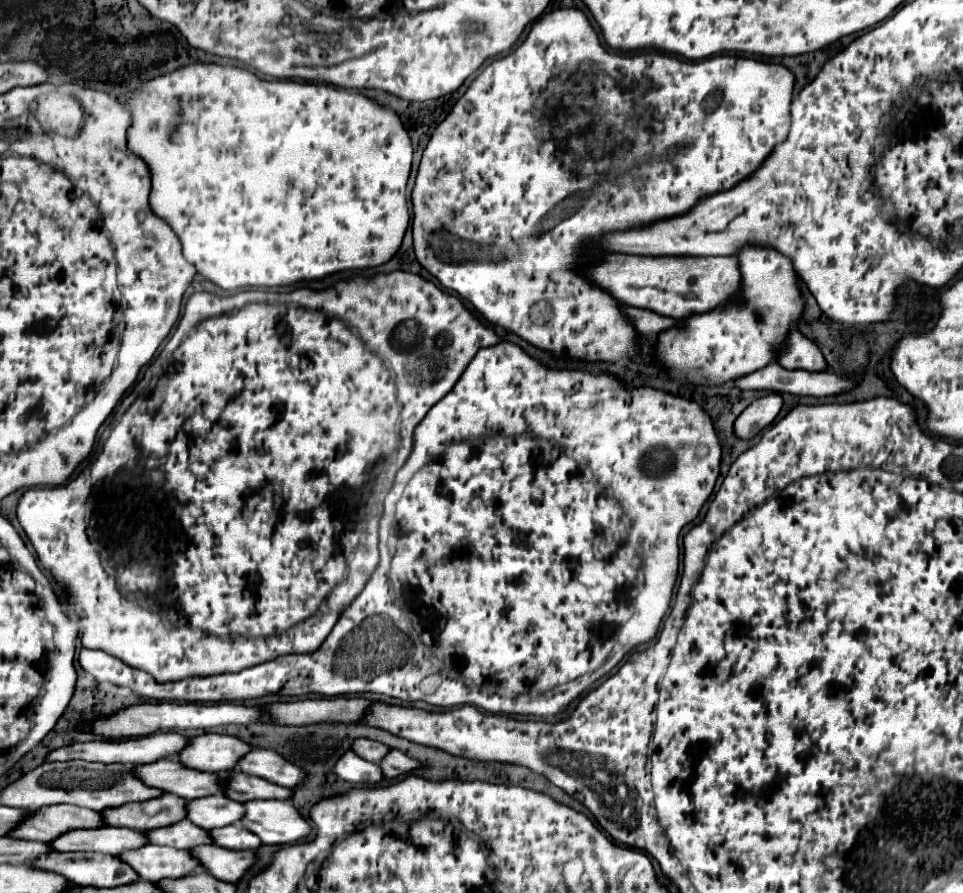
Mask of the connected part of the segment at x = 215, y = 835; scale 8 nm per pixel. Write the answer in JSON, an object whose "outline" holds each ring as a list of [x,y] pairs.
{"outline":[[[232,823],[228,827],[216,827],[208,831],[214,845],[226,847],[226,849],[256,849],[260,845],[260,839],[256,835],[248,833],[238,823]]]}

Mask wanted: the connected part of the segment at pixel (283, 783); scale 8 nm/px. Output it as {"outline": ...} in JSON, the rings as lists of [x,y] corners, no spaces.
{"outline":[[[252,749],[236,763],[236,769],[246,775],[262,777],[280,787],[294,787],[300,783],[300,771],[296,771],[296,767],[292,767],[292,763],[288,763],[276,751]]]}

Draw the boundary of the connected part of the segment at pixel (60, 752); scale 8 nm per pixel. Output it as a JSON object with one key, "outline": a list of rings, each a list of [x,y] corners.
{"outline":[[[158,733],[158,735],[144,735],[144,737],[132,737],[132,739],[96,739],[90,743],[74,743],[60,749],[54,749],[46,755],[46,761],[70,761],[70,759],[82,759],[82,761],[98,761],[98,763],[124,763],[124,765],[140,765],[140,763],[152,763],[164,757],[174,757],[182,747],[186,747],[186,737],[180,733]]]}

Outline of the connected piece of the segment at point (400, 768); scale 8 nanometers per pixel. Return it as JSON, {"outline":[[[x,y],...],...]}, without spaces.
{"outline":[[[390,749],[390,751],[382,757],[382,761],[380,761],[380,769],[382,769],[382,775],[384,775],[386,779],[394,779],[394,777],[398,777],[398,775],[404,775],[404,773],[416,769],[418,765],[420,765],[418,761],[410,759],[408,755],[404,755],[404,753],[398,751],[398,749]]]}

